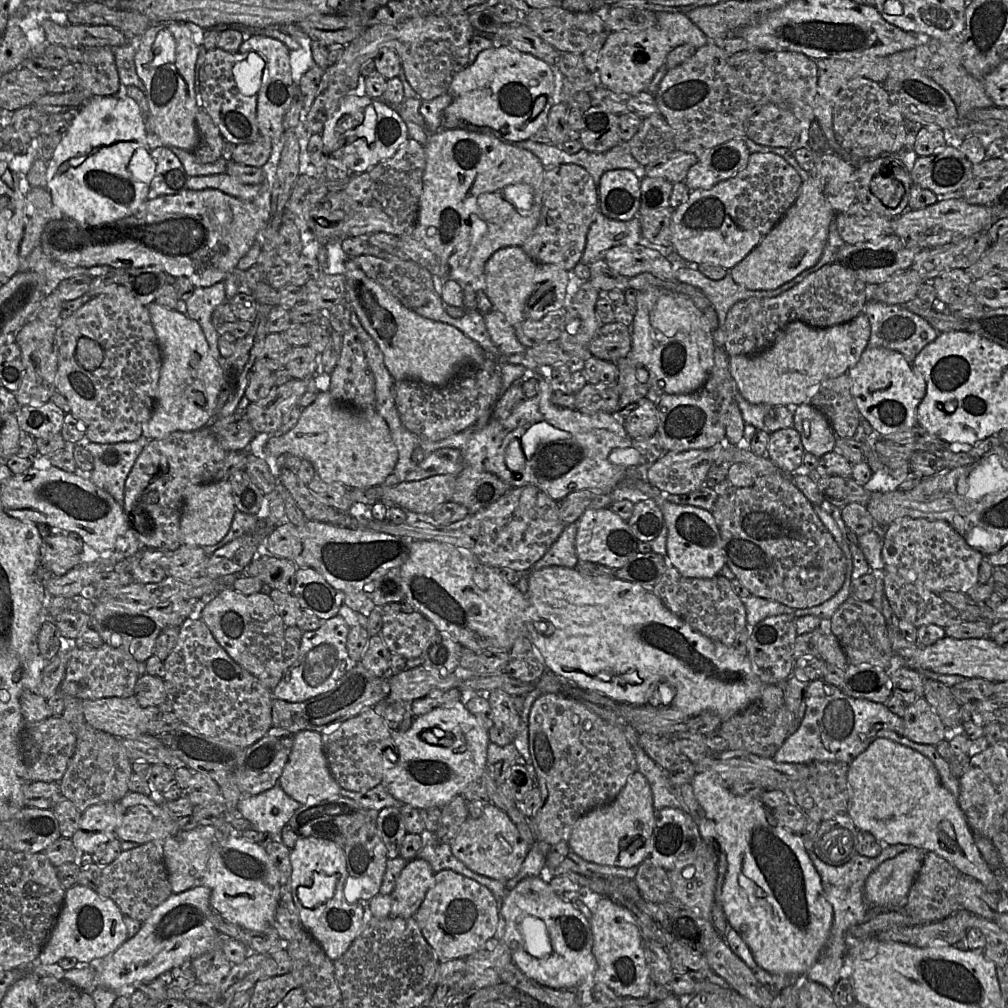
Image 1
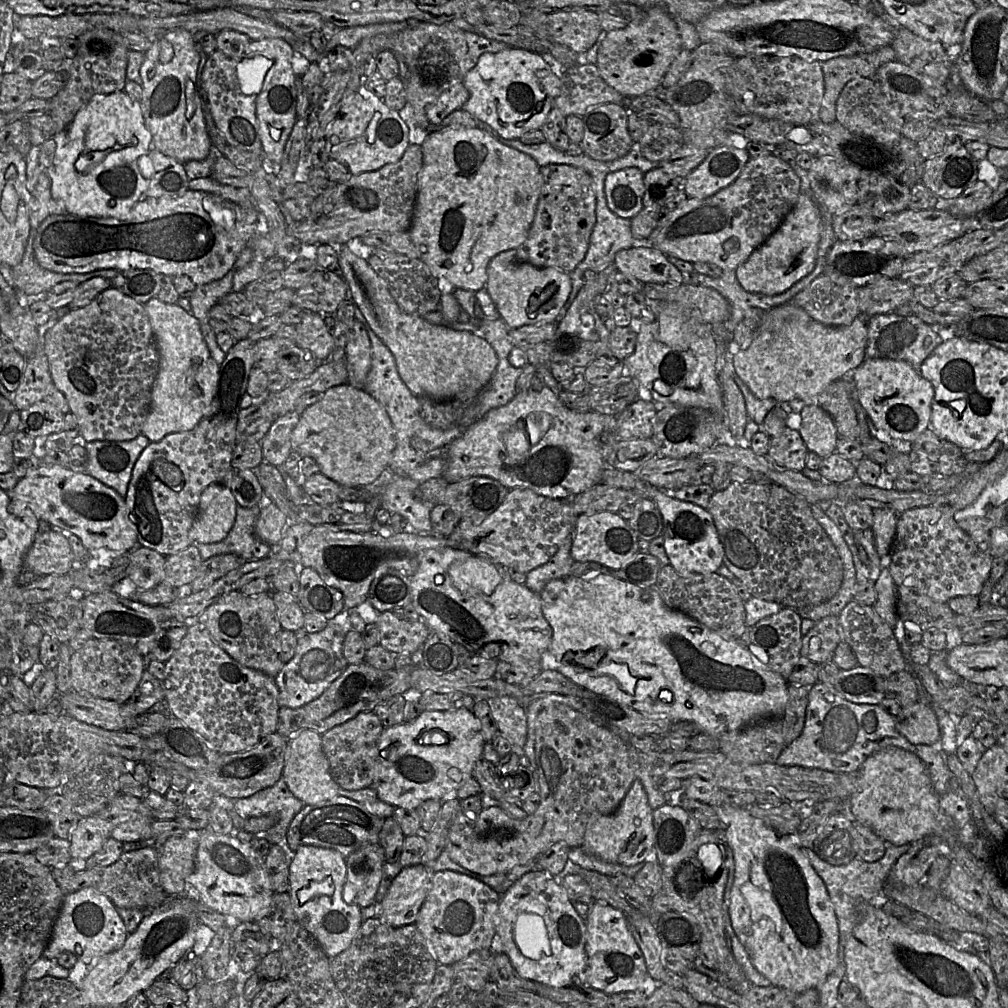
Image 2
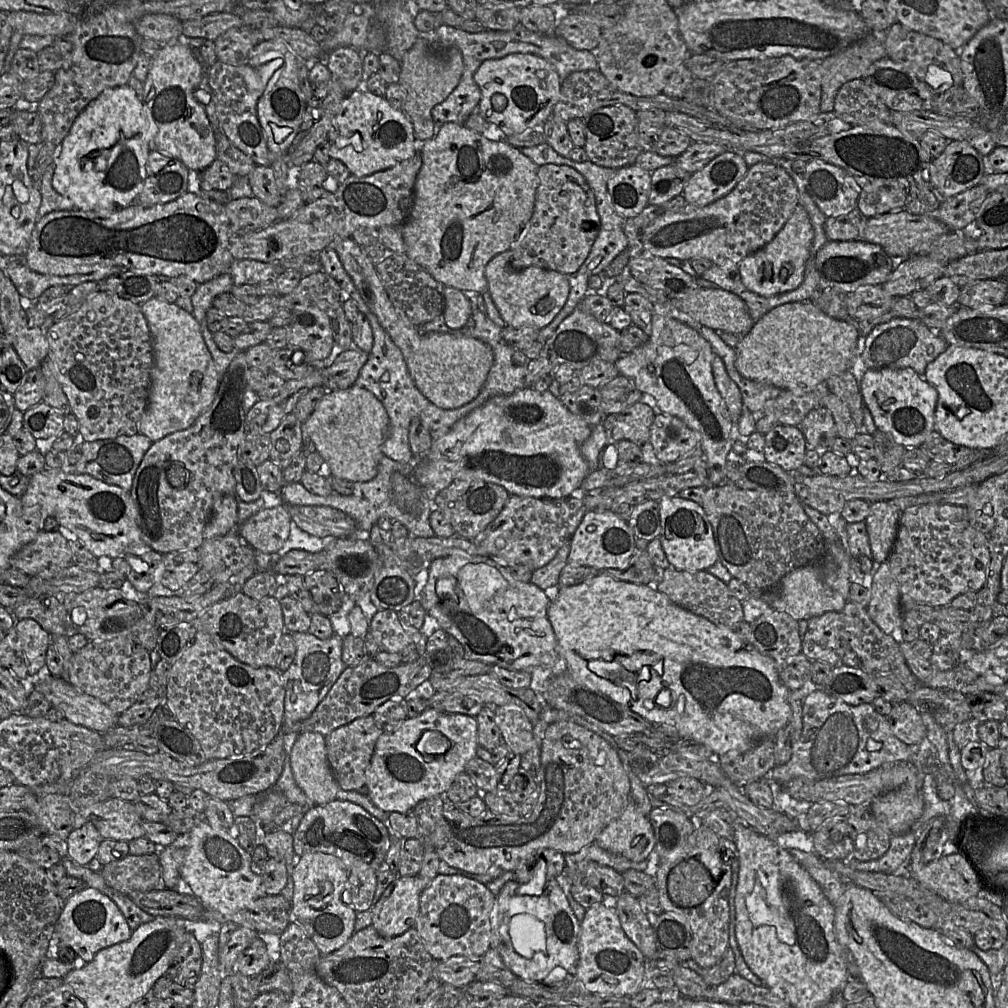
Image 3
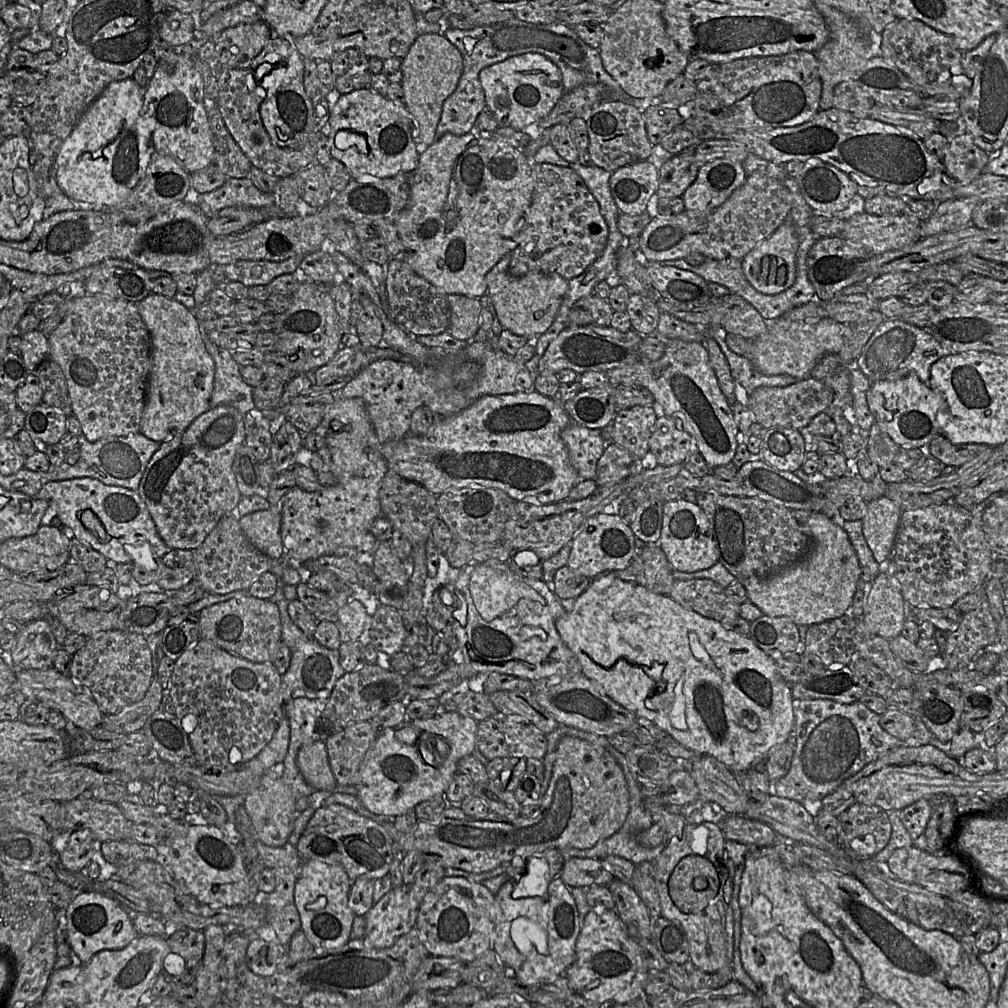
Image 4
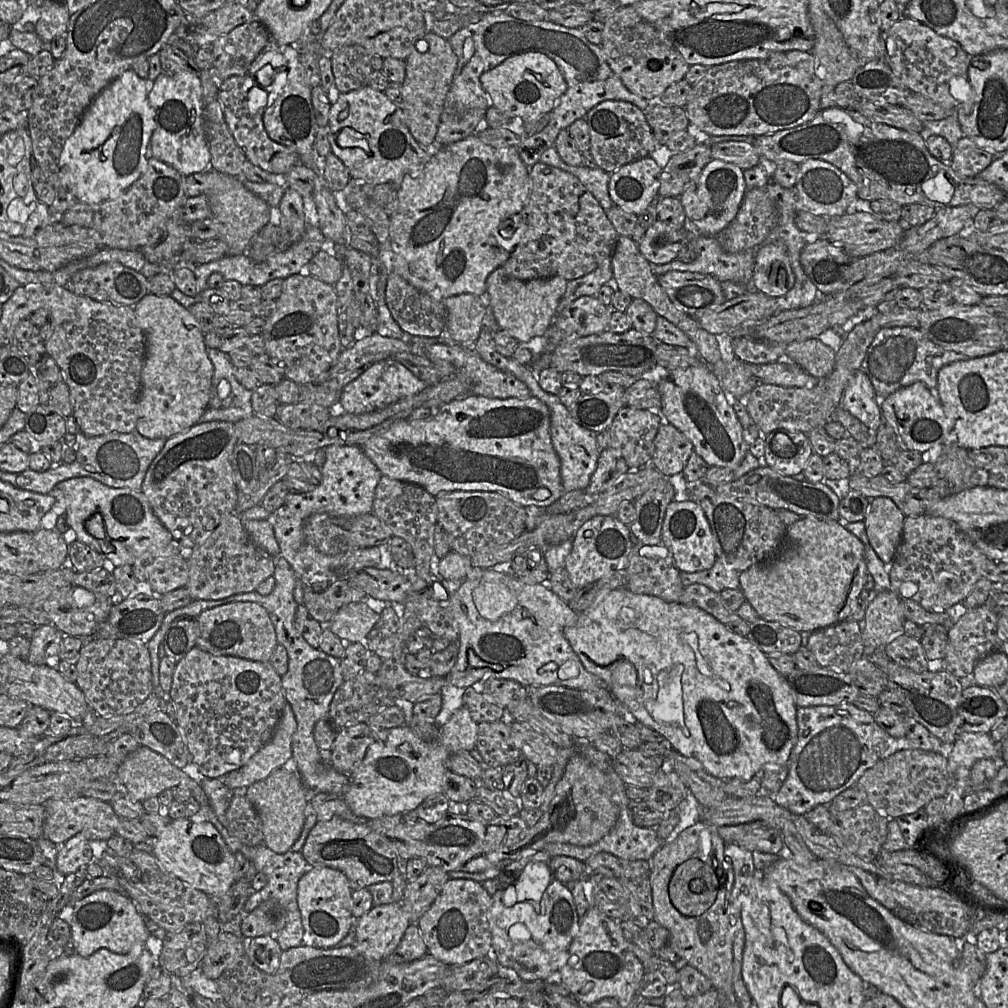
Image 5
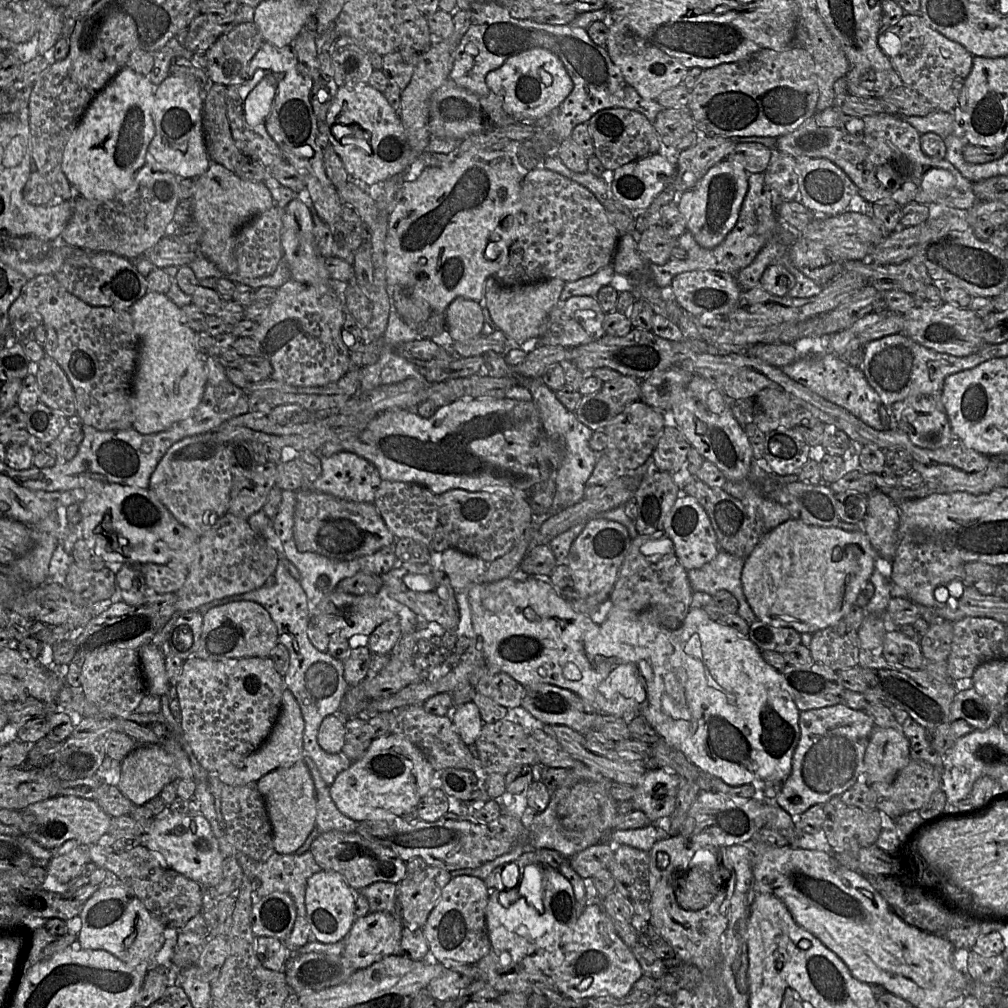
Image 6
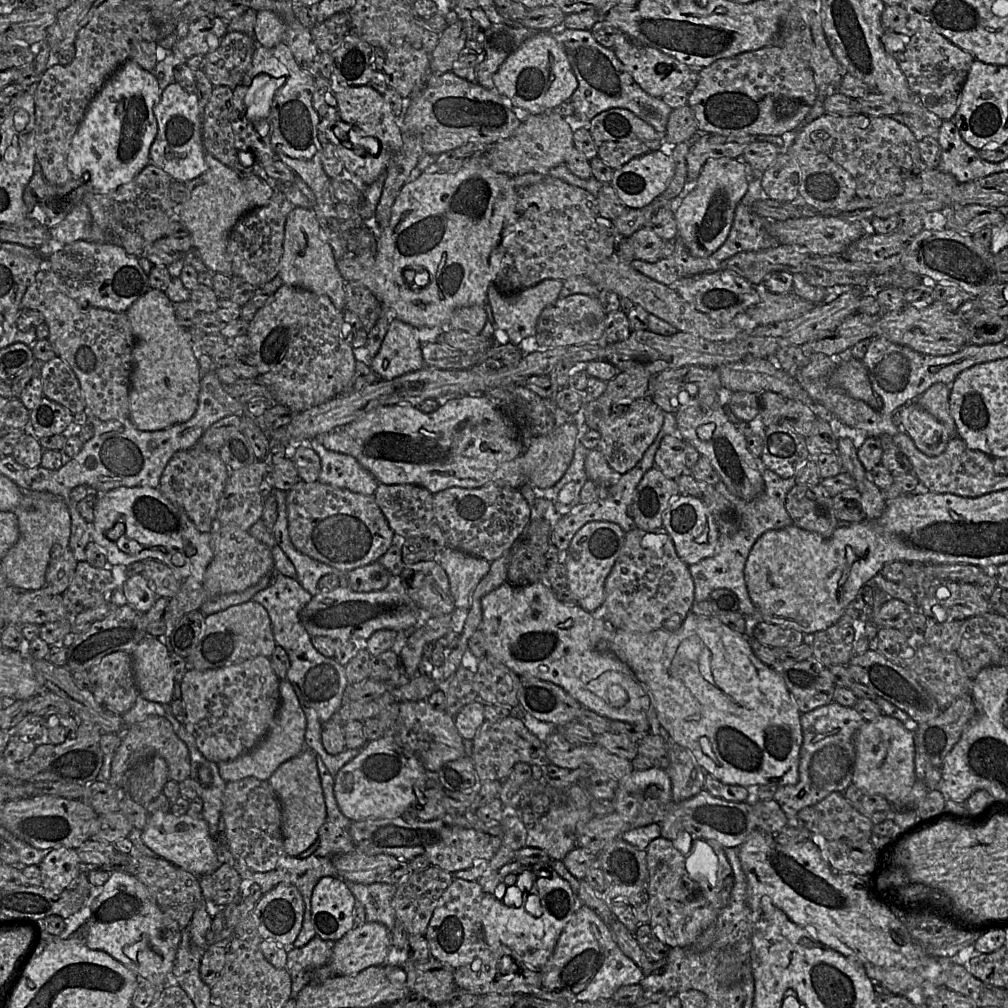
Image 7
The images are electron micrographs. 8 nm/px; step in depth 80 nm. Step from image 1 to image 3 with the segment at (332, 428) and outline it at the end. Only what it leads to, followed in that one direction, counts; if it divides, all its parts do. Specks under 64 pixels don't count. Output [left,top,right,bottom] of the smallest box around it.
[301,385,389,483]

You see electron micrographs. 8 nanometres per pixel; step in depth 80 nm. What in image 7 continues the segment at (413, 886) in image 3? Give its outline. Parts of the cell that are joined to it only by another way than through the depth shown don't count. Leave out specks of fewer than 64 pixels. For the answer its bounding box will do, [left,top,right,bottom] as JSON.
[329,921,392,975]

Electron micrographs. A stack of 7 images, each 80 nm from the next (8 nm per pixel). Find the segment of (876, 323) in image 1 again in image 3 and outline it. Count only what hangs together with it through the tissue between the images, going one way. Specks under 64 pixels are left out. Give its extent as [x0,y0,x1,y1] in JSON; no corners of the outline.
[861,317,949,377]

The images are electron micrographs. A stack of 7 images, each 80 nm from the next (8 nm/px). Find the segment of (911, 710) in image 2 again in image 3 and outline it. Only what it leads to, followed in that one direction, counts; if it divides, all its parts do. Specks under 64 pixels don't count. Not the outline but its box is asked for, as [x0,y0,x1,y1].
[887,702,927,745]

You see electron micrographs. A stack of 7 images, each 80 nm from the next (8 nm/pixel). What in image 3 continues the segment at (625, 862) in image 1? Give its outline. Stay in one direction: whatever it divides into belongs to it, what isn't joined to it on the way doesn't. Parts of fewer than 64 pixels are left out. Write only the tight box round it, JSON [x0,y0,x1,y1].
[595,800,655,862]

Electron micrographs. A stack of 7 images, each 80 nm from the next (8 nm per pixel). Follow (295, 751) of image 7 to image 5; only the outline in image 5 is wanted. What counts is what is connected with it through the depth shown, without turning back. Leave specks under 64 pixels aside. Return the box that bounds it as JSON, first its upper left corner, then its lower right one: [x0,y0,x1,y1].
[219,702,297,789]

